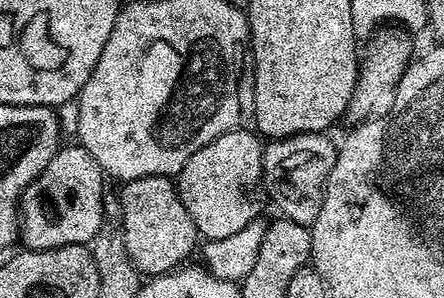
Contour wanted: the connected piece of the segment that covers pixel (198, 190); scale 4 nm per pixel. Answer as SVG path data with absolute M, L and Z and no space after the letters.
M240 127L232 132L220 134L220 138L208 142L208 146L200 146L200 150L196 150L196 154L192 154L192 158L188 158L188 162L184 162L184 166L178 171L176 187L180 202L184 202L184 210L188 210L188 214L192 214L192 222L196 222L199 237L206 240L229 238L231 234L244 230L244 226L248 226L248 222L259 219L261 212L258 211L262 208L262 200L264 204L262 189L262 149L264 144L253 131L250 131L251 133L246 131L250 130Z

